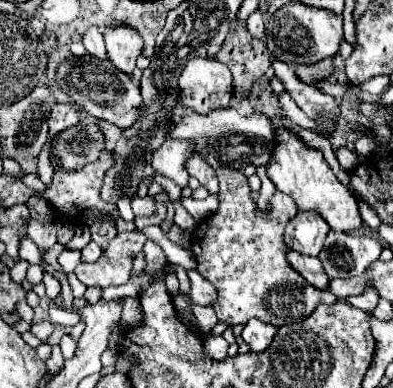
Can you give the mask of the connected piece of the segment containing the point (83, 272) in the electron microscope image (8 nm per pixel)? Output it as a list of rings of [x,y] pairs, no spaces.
[[[121,232],[109,242],[97,262],[81,262],[73,272],[85,286],[121,286],[129,280],[133,260],[141,252],[145,240],[147,238],[141,232]]]

